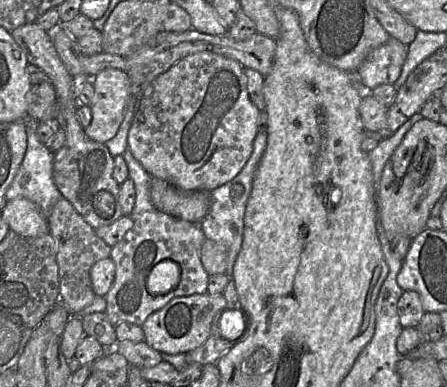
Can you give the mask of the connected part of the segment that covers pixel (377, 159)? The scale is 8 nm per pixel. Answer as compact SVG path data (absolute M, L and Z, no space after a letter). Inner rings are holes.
M414 114L395 133L387 137L382 137L378 146L368 153L372 165L376 197L386 163L402 142L406 132L413 126L413 124L421 119L423 119L421 114Z

